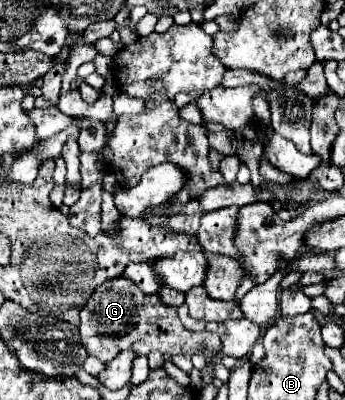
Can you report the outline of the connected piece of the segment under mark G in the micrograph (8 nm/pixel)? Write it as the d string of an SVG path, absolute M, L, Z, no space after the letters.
M119 276L111 282L103 282L91 300L81 310L81 340L89 356L99 358L103 364L111 362L119 352L133 350L135 354L149 354L151 350L159 350L161 354L203 354L205 360L215 356L221 350L219 336L203 336L189 332L179 316L175 306L167 306L161 302L157 294L141 292L131 280Z

